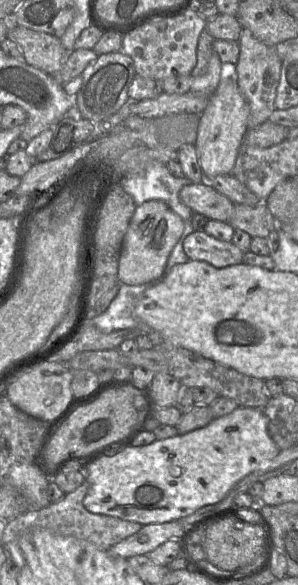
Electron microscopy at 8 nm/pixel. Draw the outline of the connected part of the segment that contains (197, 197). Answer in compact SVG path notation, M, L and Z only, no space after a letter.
M205 176L200 183L184 186L179 198L193 212L203 214L209 220L228 222L233 216L235 204L210 186Z

